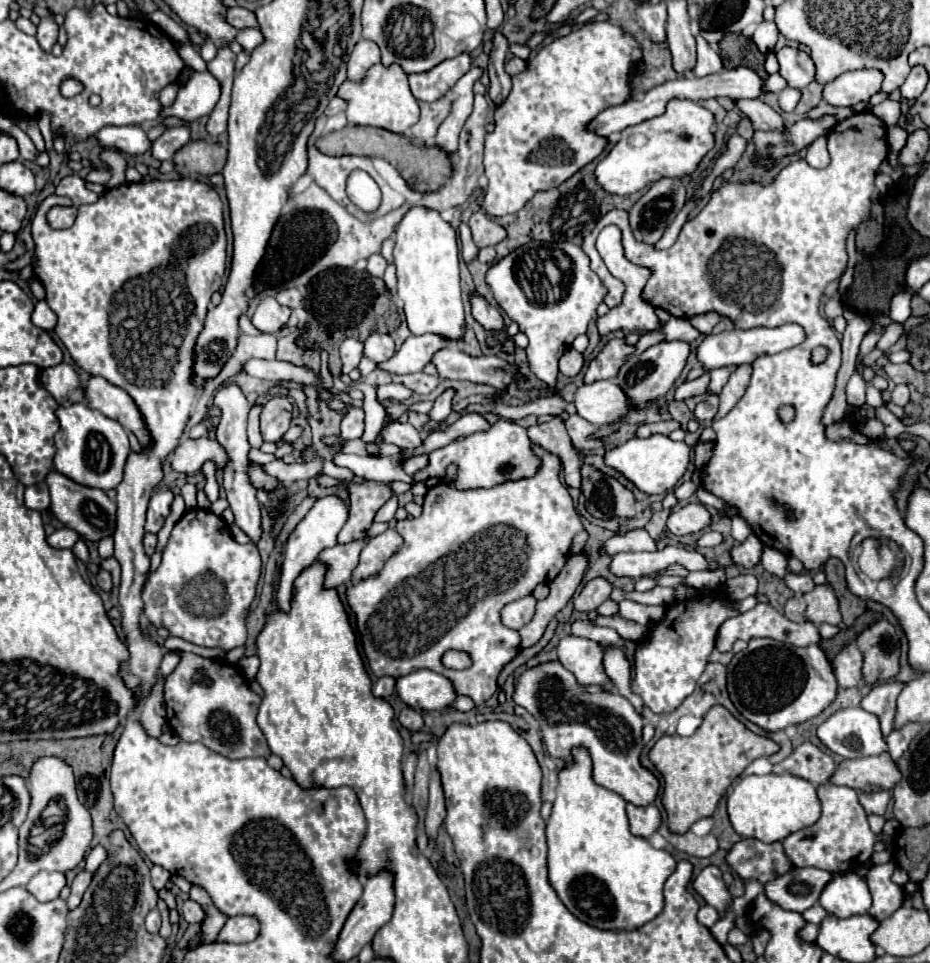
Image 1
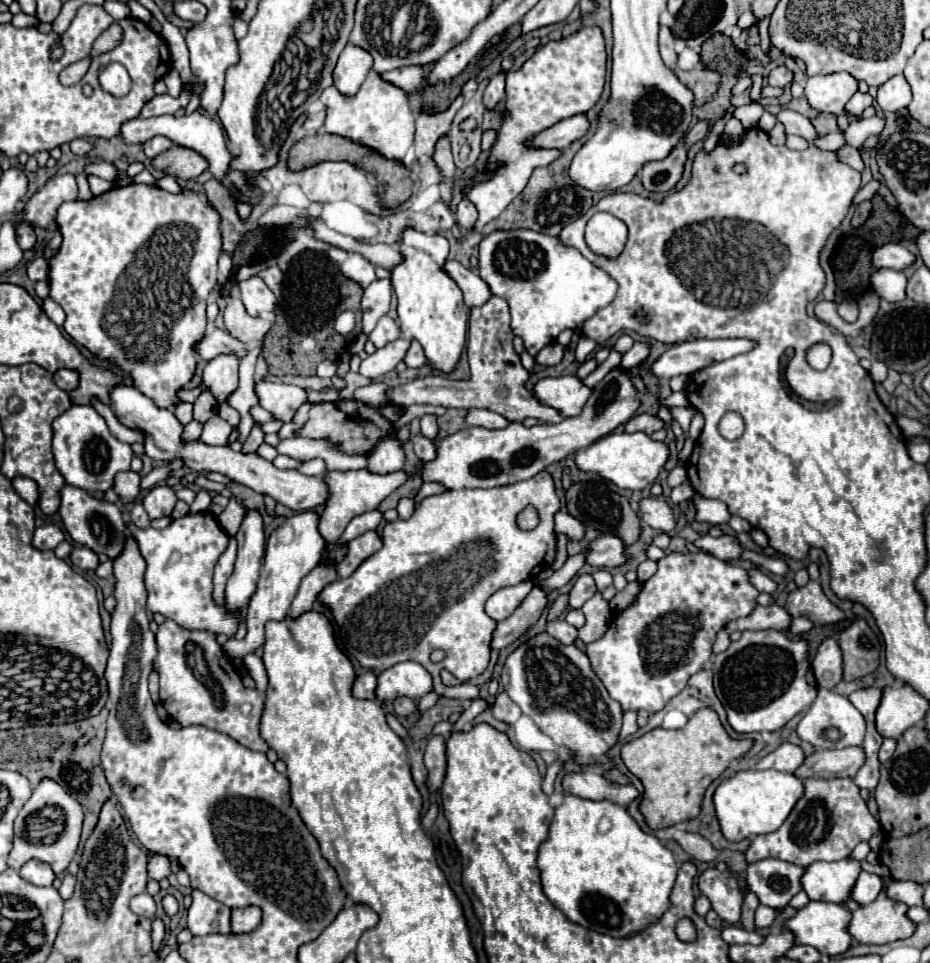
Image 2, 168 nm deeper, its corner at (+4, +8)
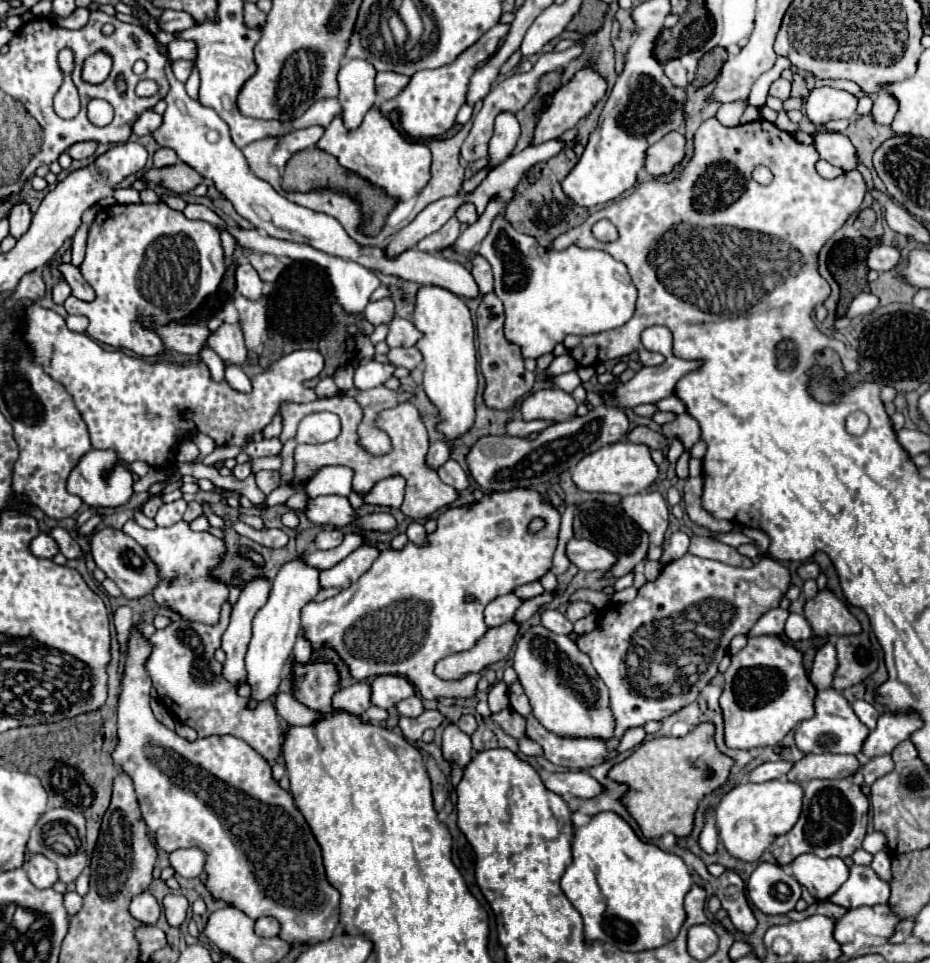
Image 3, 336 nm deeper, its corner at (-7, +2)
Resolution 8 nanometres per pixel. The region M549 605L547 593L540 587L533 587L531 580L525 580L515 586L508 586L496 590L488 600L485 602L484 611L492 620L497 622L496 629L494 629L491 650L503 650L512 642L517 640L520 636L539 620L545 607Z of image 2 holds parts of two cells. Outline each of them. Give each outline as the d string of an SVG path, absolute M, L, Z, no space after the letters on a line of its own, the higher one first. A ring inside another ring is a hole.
M531 580L496 590L485 602L484 611L497 623L508 618L533 590Z
M533 587L518 608L508 618L496 624L490 644L491 650L503 650L524 635L539 620L548 605L546 591L540 587Z

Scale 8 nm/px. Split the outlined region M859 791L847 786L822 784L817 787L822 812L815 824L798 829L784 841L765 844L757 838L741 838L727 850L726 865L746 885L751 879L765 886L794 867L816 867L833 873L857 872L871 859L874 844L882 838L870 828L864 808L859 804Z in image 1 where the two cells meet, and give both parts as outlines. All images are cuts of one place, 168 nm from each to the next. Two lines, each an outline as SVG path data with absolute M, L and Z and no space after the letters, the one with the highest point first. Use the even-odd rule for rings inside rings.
M822 784L817 787L822 812L815 824L798 829L783 841L783 851L795 867L816 867L833 873L857 872L871 859L874 844L882 838L870 828L864 808L859 804L859 791L847 786Z
M741 838L727 850L726 865L746 885L751 879L765 886L794 868L783 851L783 841L765 844L757 838Z

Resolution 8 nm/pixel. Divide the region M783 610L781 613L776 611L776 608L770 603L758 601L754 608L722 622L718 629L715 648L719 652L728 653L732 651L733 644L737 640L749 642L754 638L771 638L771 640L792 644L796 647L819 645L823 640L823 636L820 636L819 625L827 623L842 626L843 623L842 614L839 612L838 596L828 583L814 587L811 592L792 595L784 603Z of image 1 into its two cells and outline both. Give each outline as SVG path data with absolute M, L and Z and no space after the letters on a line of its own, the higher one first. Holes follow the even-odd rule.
M825 583L814 587L811 592L795 594L784 603L783 614L792 622L814 622L842 626L838 596L834 588Z
M758 601L754 608L732 616L730 619L722 622L721 627L718 629L715 648L719 652L728 653L732 651L733 644L737 640L749 642L749 640L753 640L754 638L771 638L771 640L792 644L796 647L819 645L820 641L823 640L823 636L820 636L819 625L814 624L814 622L792 622L783 613L776 611L776 608L770 603L766 604L766 602Z

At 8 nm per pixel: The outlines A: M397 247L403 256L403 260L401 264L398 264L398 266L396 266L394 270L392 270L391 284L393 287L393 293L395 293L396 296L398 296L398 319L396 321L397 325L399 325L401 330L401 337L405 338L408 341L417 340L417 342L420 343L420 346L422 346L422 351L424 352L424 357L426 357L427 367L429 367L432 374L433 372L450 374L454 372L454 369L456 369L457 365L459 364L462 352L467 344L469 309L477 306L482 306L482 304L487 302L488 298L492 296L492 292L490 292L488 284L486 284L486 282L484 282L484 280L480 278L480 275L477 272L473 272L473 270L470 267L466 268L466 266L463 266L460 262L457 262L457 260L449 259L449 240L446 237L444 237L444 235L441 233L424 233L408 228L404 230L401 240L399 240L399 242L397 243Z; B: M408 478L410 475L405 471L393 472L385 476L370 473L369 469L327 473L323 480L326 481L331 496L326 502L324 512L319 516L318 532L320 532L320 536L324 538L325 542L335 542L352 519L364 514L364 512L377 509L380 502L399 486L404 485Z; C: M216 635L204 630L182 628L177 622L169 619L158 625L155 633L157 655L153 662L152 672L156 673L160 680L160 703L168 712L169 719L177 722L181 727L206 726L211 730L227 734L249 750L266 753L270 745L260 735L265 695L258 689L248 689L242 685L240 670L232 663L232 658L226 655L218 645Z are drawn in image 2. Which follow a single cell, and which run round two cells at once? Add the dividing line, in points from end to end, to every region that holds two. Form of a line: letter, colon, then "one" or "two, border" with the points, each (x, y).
A: two, border (448, 259), (441, 268), (461, 291), (463, 303), (468, 309)
B: one
C: one

